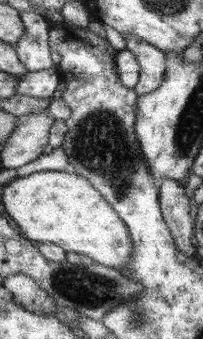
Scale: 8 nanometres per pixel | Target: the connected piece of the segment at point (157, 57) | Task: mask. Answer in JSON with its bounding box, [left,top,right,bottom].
[123,35,169,96]

